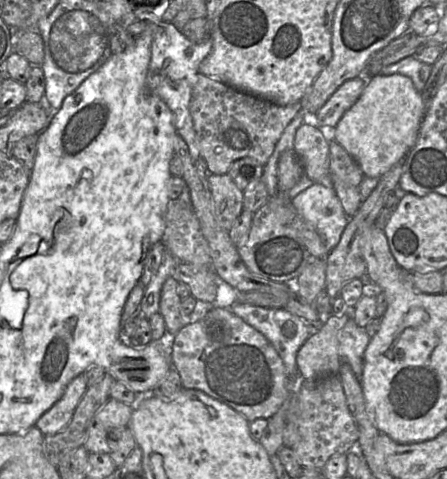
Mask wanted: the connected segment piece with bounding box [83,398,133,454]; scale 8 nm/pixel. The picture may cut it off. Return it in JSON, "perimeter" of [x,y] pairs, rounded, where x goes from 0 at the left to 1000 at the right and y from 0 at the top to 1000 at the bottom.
{"perimeter":[[[244,831],[204,875],[188,935],[199,946],[246,948],[248,935],[239,925],[244,904],[284,891],[295,860],[298,850],[291,846]]]}

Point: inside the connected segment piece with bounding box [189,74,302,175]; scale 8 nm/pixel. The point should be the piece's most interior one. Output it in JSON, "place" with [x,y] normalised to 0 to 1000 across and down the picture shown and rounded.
{"place":[512,259]}

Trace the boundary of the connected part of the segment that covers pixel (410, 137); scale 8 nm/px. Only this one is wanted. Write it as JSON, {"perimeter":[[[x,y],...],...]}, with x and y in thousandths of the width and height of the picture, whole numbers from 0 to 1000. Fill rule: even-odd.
{"perimeter":[[[897,154],[819,159],[819,177],[799,207],[747,267],[747,288],[799,338],[817,370],[850,372],[886,340],[906,334],[928,305],[953,219],[922,167]]]}

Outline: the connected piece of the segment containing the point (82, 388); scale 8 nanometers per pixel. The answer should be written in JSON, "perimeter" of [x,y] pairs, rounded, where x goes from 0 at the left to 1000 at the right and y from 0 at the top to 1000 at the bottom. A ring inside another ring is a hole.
{"perimeter":[[[190,777],[163,789],[139,827],[81,881],[98,910],[139,900],[159,879],[166,858],[197,812]]]}

